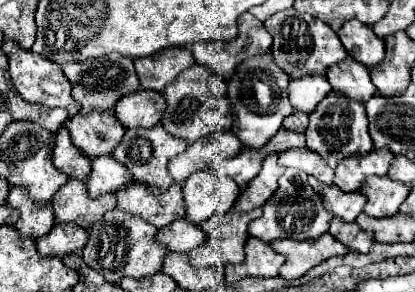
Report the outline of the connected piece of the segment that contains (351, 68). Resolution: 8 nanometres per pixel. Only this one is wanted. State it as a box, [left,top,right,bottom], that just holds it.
[328,57,376,101]

